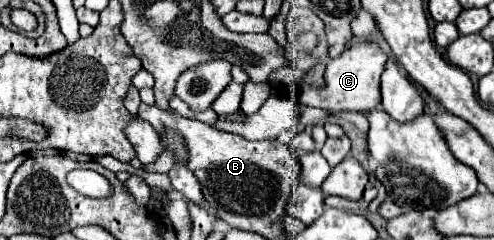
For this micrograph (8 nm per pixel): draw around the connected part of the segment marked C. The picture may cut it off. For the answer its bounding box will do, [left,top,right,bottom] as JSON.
[299,43,387,117]

